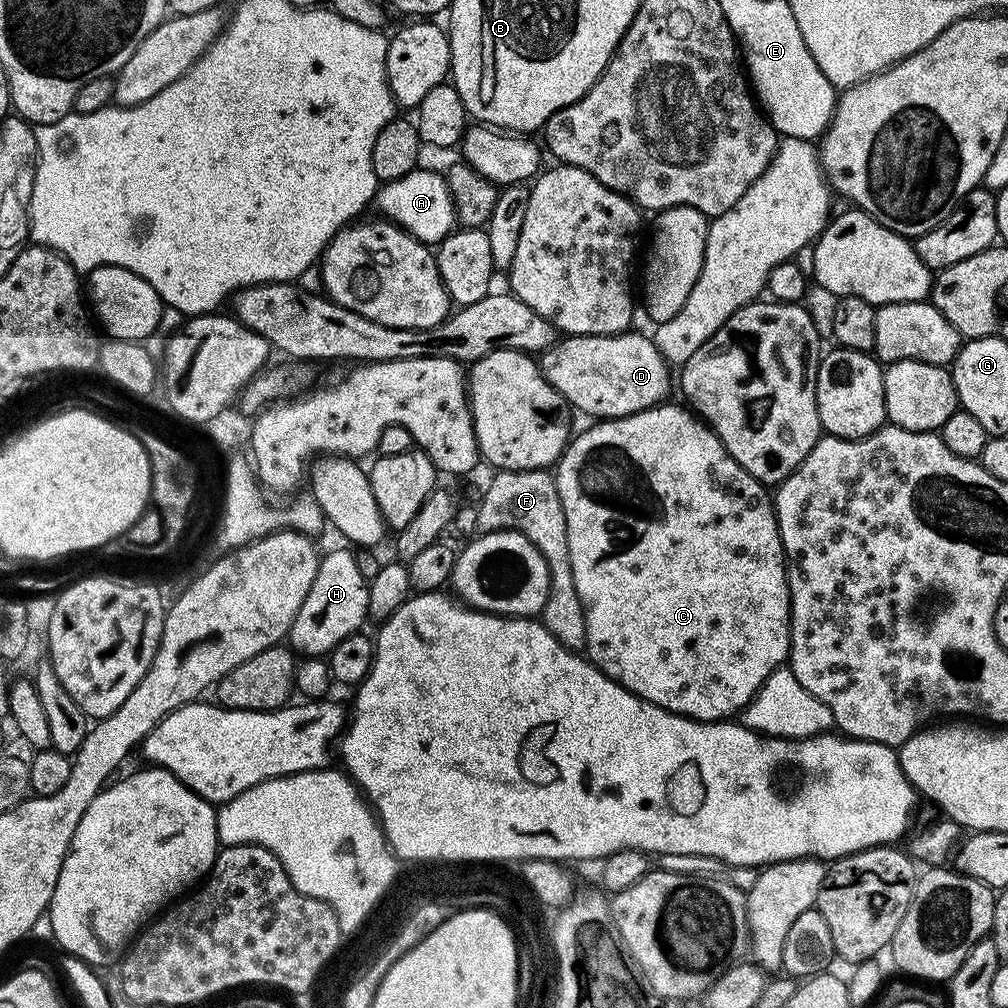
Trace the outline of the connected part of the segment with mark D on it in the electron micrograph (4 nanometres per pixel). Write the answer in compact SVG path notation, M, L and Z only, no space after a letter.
M636 331L620 332L617 336L557 339L555 344L539 353L542 374L577 413L596 416L592 418L632 416L665 403L669 399L668 387L674 384L673 377L672 380L668 377L670 365L656 349L655 339Z

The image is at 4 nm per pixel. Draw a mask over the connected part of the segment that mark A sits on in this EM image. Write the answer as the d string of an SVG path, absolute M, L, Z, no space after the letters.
M417 166L412 172L397 180L379 185L374 208L385 220L400 225L414 238L429 246L438 246L451 236L457 227L456 203L452 201L450 186L445 173L431 172L424 166Z

